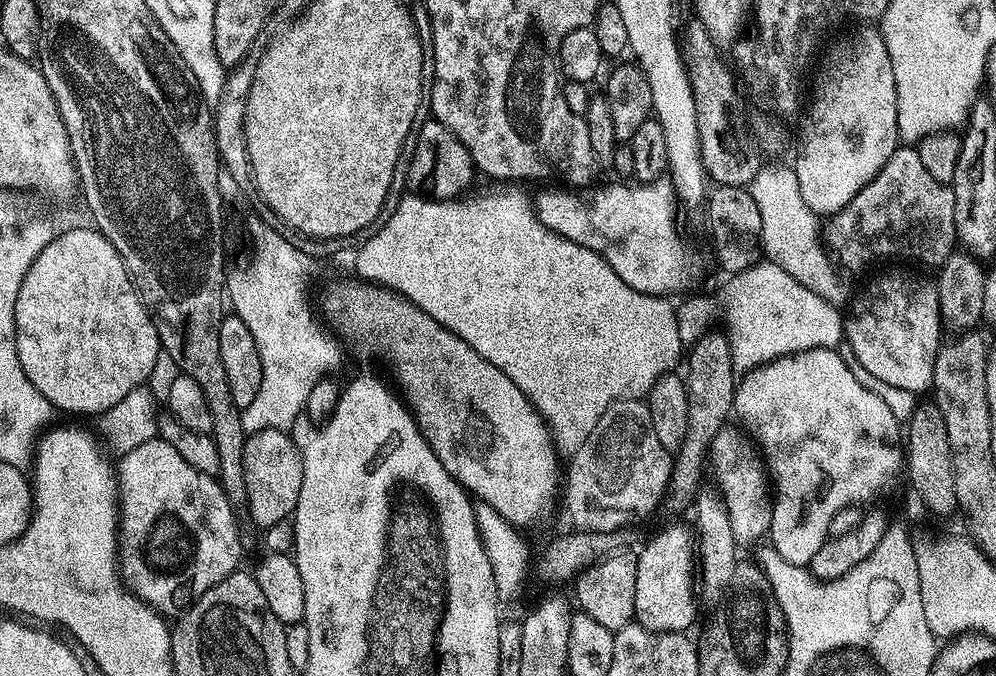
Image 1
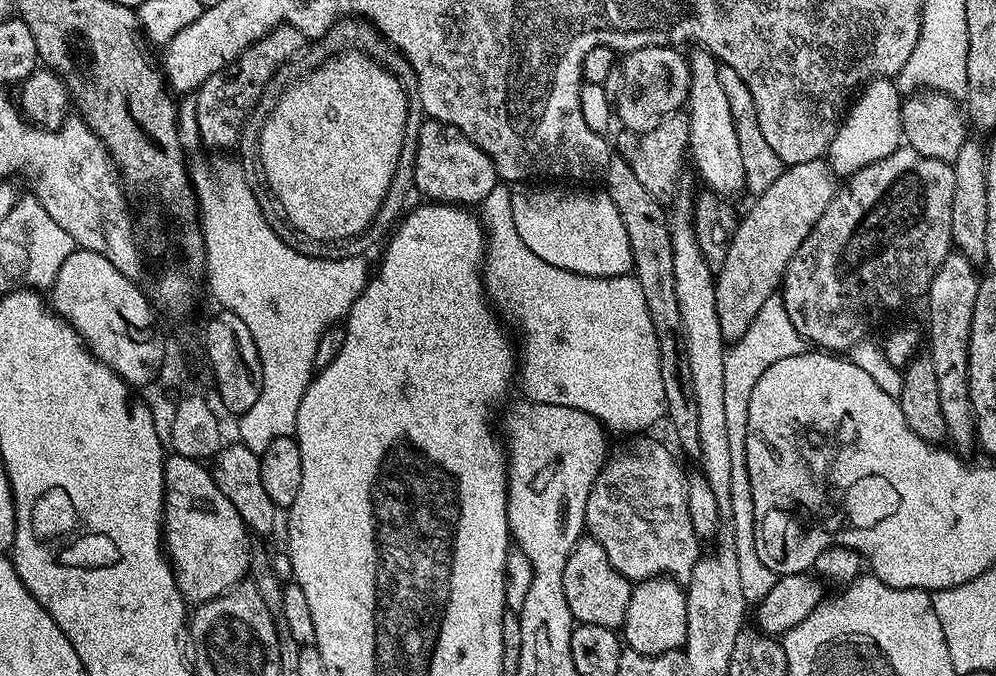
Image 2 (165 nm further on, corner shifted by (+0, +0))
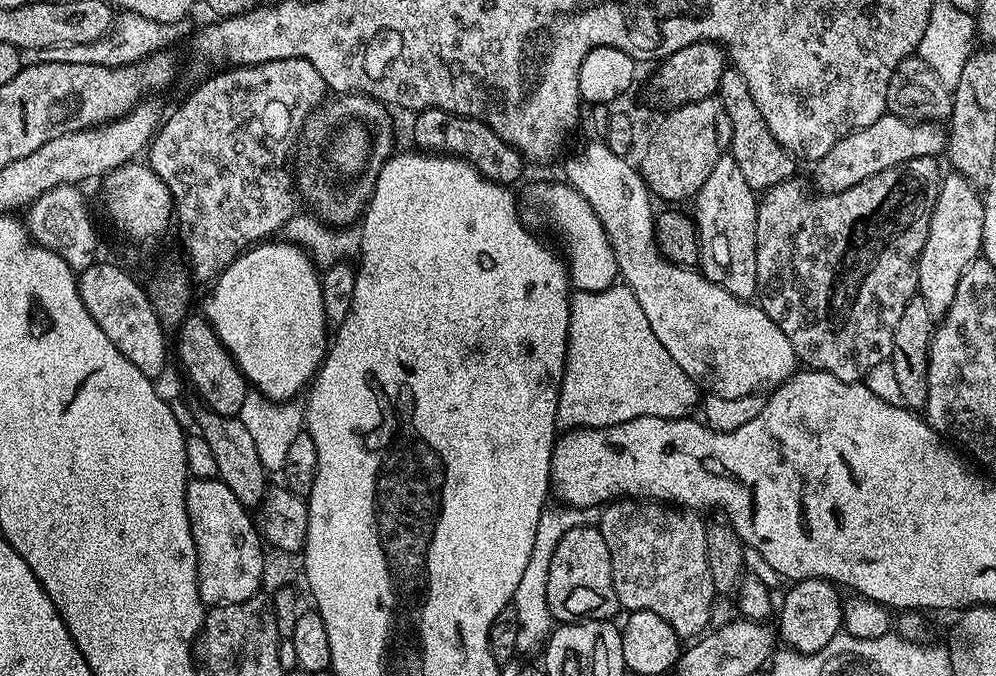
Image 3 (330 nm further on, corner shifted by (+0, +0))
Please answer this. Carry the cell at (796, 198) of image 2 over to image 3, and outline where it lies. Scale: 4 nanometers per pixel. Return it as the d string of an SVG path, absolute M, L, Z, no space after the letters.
M891 114L878 118L878 122L870 122L870 126L858 128L846 134L821 160L815 161L816 184L821 193L841 192L850 186L858 186L866 178L874 178L874 174L882 174L882 170L890 170L890 166L898 166L902 162L910 162L914 158L936 158L945 151L946 132L936 122L913 122L903 120Z

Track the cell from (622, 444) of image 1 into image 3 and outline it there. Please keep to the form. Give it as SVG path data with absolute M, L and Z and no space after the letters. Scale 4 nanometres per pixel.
M617 498L598 516L600 533L602 538L606 538L606 550L610 550L614 594L618 594L621 609L628 612L650 610L650 614L666 618L681 638L699 637L713 623L712 600L717 599L706 554L708 528L696 516L699 515L692 510L665 506L660 502L645 502L639 498Z

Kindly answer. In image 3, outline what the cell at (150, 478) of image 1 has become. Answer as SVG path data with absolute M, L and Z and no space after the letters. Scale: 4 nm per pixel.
M189 479L186 490L186 510L198 558L198 590L205 606L237 604L257 595L262 588L262 566L266 555L265 545L257 525L250 517L230 486L220 479Z

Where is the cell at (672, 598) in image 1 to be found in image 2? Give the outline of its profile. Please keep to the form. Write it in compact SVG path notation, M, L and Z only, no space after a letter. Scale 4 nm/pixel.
M666 576L639 581L630 594L622 640L631 651L657 656L683 649L686 642L686 592L677 581Z

